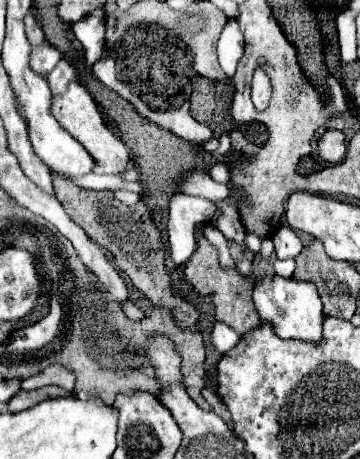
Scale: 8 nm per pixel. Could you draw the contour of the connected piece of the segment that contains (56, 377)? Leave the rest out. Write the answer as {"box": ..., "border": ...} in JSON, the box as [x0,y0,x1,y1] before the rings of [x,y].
{"box":[21,364,75,392],"border":[[[51,364],[43,372],[31,376],[31,378],[25,378],[21,388],[23,390],[35,390],[35,388],[41,388],[41,386],[47,386],[47,384],[55,384],[55,386],[65,388],[67,392],[73,392],[75,376],[73,376],[73,372],[65,370],[61,364]]]}

